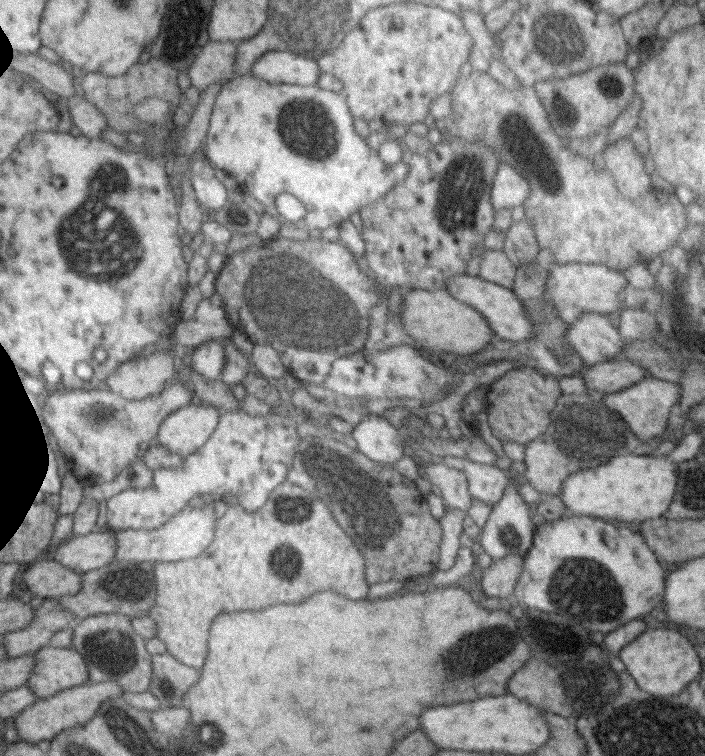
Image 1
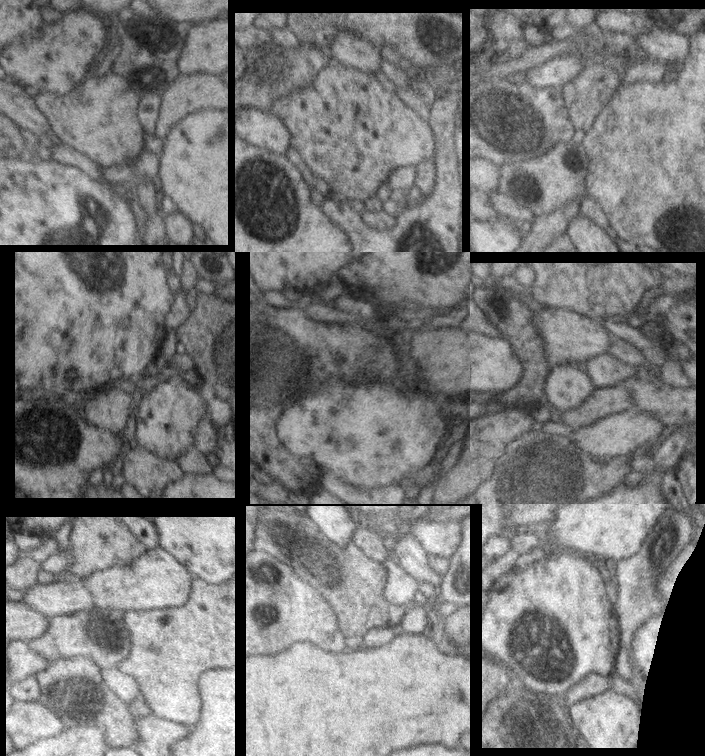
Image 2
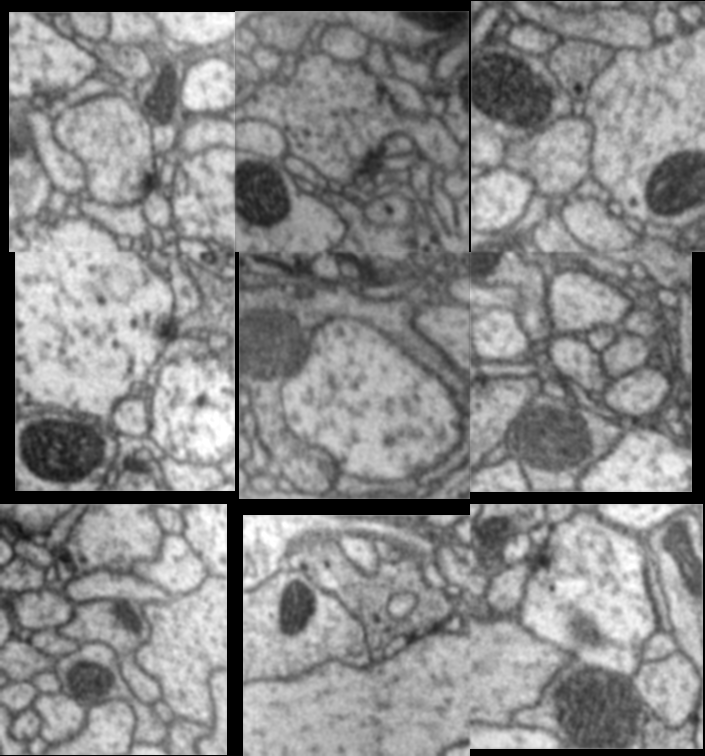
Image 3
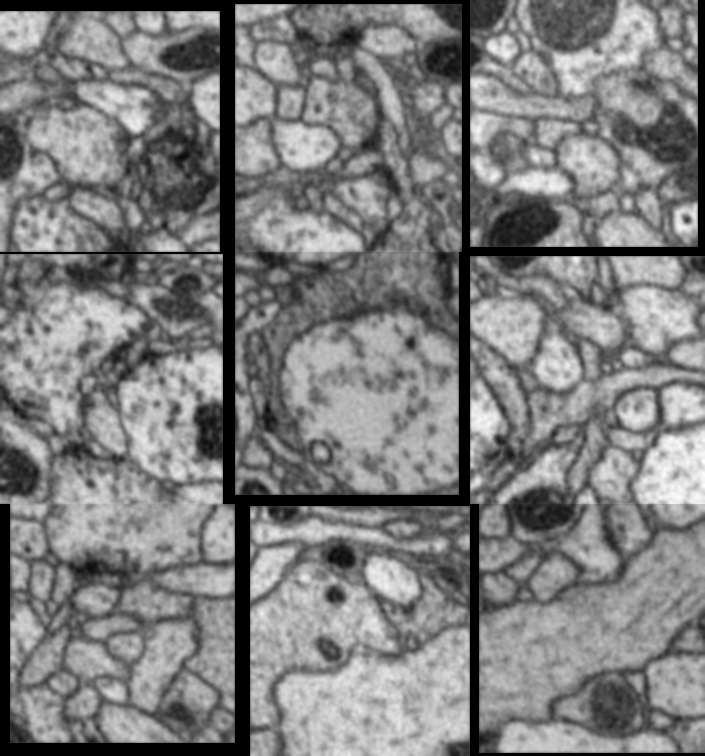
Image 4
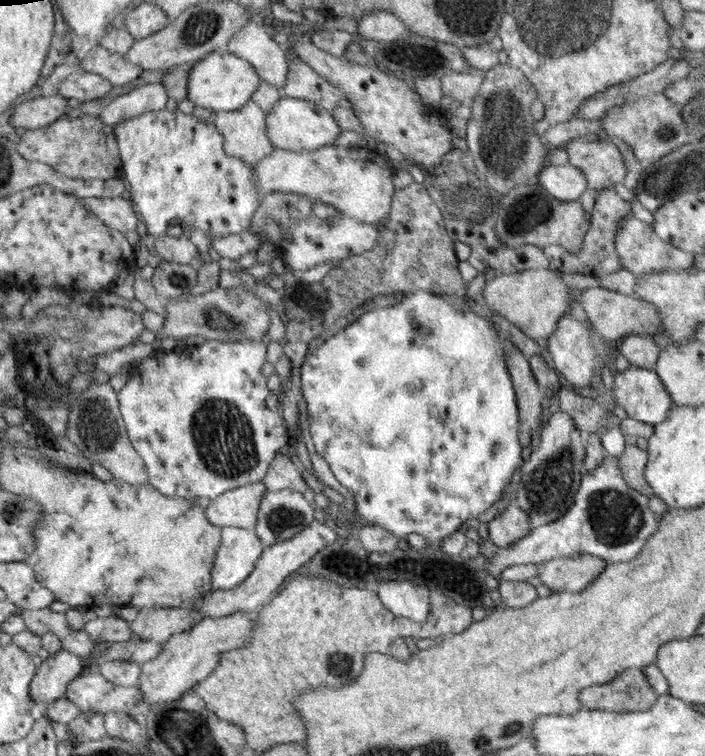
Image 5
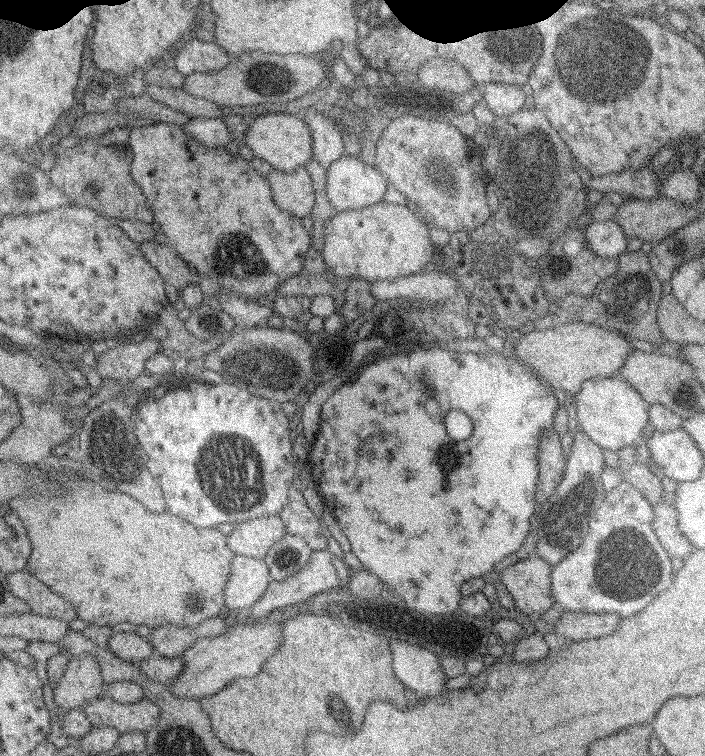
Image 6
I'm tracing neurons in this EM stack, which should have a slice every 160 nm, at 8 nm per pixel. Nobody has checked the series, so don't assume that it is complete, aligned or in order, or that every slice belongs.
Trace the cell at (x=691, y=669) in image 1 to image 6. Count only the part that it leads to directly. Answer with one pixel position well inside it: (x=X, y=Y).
(x=701, y=730)

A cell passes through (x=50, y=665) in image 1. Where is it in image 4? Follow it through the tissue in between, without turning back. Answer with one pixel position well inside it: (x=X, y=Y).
(x=128, y=731)

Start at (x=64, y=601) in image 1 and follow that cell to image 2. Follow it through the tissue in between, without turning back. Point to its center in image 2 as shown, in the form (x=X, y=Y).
(x=68, y=637)

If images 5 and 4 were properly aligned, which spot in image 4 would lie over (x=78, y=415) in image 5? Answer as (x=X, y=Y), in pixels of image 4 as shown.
(x=76, y=394)

